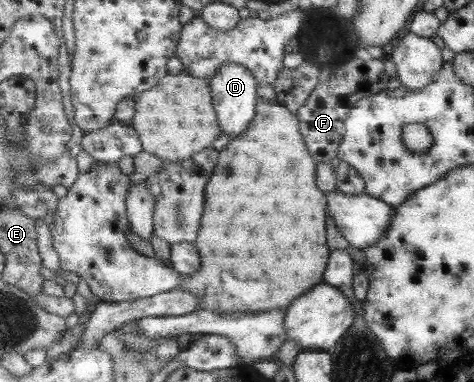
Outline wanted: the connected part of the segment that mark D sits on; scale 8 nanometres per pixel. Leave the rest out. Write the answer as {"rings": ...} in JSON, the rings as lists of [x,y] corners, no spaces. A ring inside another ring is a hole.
{"rings":[[[235,62],[224,63],[217,68],[215,75],[209,81],[212,87],[213,100],[216,112],[219,114],[219,123],[224,133],[232,139],[248,130],[254,120],[259,101],[259,82],[255,74],[243,64]]]}

